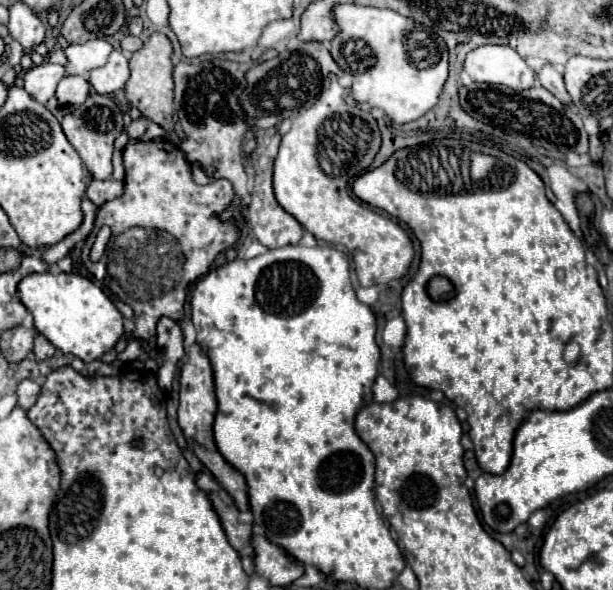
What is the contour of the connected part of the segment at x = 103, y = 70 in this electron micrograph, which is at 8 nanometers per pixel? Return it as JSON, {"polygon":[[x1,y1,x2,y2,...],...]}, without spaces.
{"polygon":[[113,50,113,54,109,56,105,66,95,68,95,70,89,72,89,82,93,84,93,88,99,94,113,94,117,90,123,90,129,76,131,76,129,56,125,56,123,52]]}

